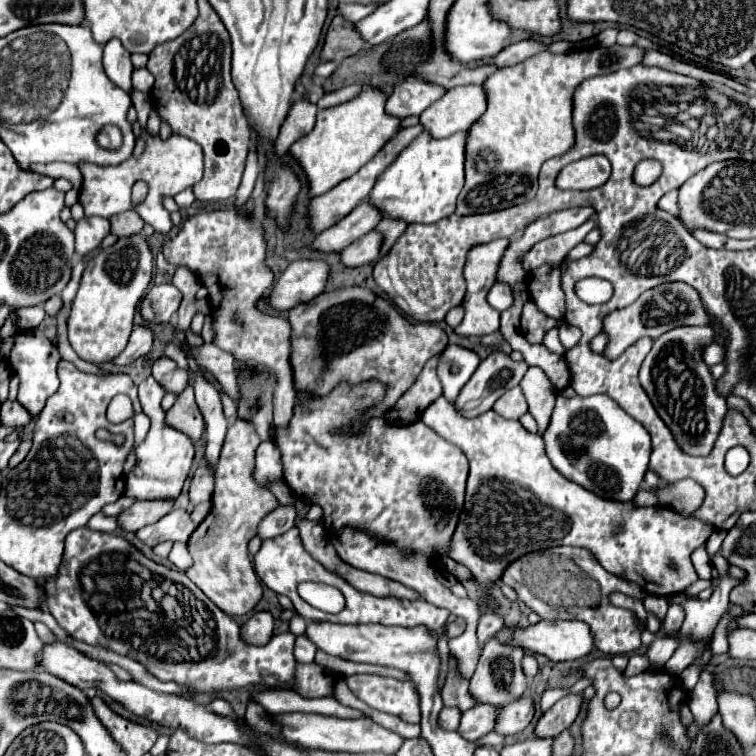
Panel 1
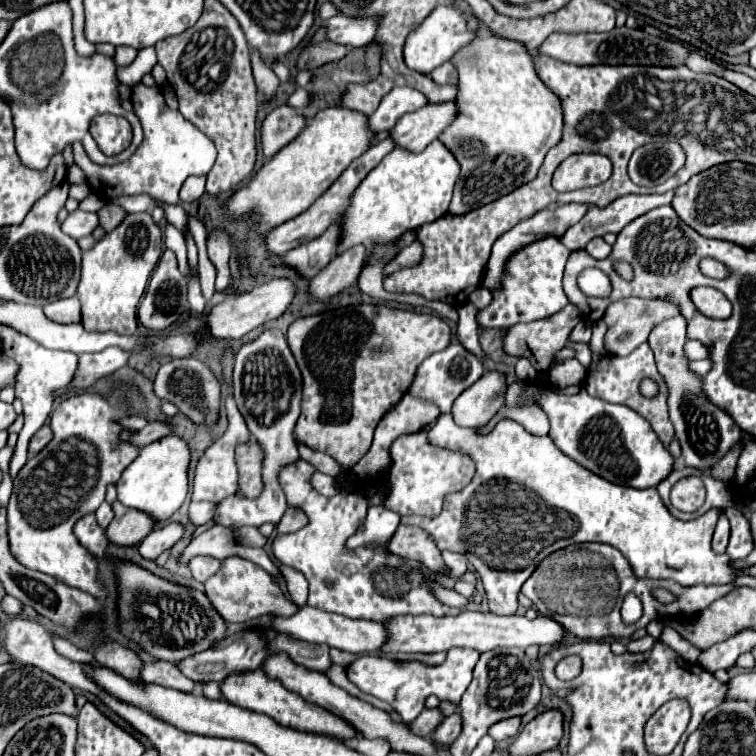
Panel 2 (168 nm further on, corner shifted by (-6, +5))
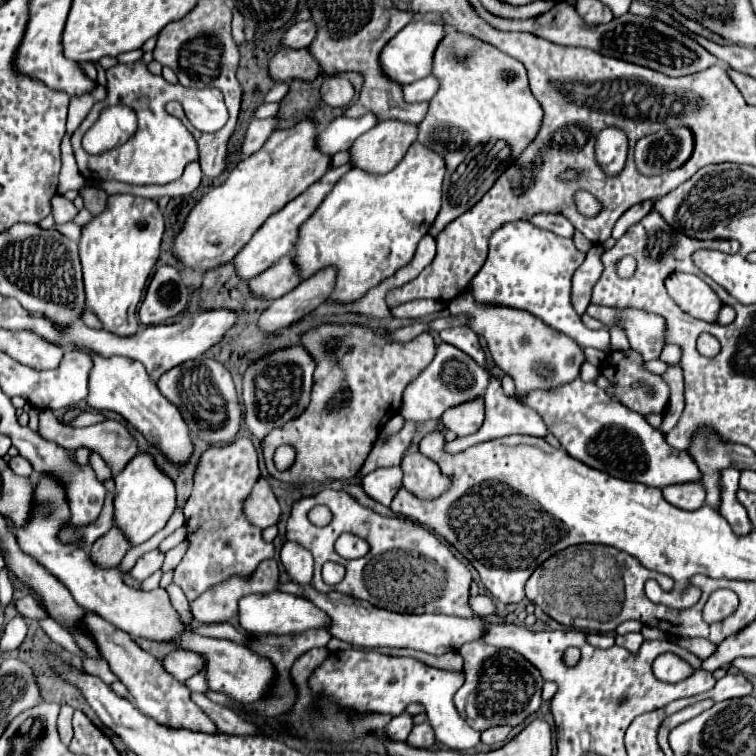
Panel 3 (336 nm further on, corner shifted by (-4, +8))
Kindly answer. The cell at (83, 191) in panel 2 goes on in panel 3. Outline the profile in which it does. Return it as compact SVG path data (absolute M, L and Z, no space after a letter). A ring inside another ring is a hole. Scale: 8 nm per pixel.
M66 135L62 139L62 171L60 171L60 183L58 183L58 193L66 193L70 189L80 191L82 187L86 187L86 179L80 175L76 161L74 161L74 153L70 147L70 137Z

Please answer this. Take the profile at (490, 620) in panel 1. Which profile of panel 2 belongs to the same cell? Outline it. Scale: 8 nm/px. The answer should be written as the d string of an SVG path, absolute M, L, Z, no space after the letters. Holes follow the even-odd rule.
M444 414L428 432L428 442L434 446L464 452L474 460L474 464L482 466L476 470L476 478L472 478L472 484L468 484L460 492L448 494L448 498L444 500L444 508L438 516L404 516L402 522L422 526L436 540L440 550L460 552L466 556L484 584L488 606L494 614L516 614L518 592L522 584L530 578L530 574L536 570L536 566L552 552L562 550L570 544L584 542L602 542L618 548L628 558L638 578L670 578L680 586L728 584L736 580L736 570L730 566L730 556L716 554L712 550L712 534L720 514L720 510L716 508L708 510L696 520L682 522L668 512L656 488L636 490L620 484L616 486L562 454L548 436L532 436L514 420L500 420L490 434L480 436L476 434L476 430L456 426L452 416Z

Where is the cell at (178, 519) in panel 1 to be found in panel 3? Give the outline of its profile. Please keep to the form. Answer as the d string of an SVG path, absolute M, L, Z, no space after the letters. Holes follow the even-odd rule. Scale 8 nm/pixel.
M160 549L148 551L148 553L144 553L144 555L136 561L136 565L132 567L130 575L132 575L138 583L142 583L142 581L144 581L146 577L150 577L156 569L160 569L162 563L164 563L164 553L162 553Z

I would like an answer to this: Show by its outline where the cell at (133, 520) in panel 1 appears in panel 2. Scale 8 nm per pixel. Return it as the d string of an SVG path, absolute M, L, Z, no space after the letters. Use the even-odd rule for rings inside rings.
M118 500L112 504L112 510L116 516L106 528L106 538L110 544L134 546L156 526L146 514L140 514L140 510L128 510Z

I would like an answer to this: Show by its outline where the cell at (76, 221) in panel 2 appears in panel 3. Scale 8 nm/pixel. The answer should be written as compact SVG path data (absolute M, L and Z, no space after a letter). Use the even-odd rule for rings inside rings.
M54 195L54 199L52 199L52 215L54 215L58 225L64 225L64 223L74 221L74 217L78 215L78 209L74 207L72 201L64 199L62 195Z

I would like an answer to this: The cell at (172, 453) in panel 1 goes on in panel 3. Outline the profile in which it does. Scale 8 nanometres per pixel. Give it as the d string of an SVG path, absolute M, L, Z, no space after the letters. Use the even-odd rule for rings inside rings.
M138 453L116 477L114 495L114 525L120 527L132 545L144 543L158 533L176 509L176 487L174 481L156 465L154 455Z

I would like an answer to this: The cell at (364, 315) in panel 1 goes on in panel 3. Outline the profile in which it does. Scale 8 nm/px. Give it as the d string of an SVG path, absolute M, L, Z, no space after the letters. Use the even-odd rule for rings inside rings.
M322 323L300 335L302 347L312 355L316 363L312 399L306 411L298 419L274 429L264 439L262 443L264 461L272 477L286 483L310 483L310 481L324 481L324 479L352 479L356 475L356 471L362 467L364 459L368 457L380 429L386 425L388 419L398 415L402 405L402 391L412 379L416 379L418 371L422 371L434 359L434 353L436 353L434 337L428 331L420 333L418 337L406 343L386 339L386 335L388 335L388 329L384 327L372 329L358 323L346 323L346 325ZM280 445L290 445L296 449L296 459L292 467L286 471L278 471L272 461L274 451Z

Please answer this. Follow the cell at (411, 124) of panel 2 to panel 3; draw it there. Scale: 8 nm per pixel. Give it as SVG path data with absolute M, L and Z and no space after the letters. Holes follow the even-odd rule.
M388 119L356 139L350 161L354 167L368 173L388 173L402 161L416 137L416 123L398 123L398 119Z

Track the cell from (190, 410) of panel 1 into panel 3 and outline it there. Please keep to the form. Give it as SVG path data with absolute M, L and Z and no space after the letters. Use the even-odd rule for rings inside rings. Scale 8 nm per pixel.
M40 411L40 425L38 425L38 435L50 439L52 443L60 443L60 447L66 447L68 451L70 449L78 449L78 447L88 447L88 449L94 449L96 453L102 455L102 459L108 463L108 467L112 469L112 473L116 475L136 453L138 453L138 441L130 435L130 431L118 423L118 421L104 421L104 423L96 423L96 425L90 425L90 427L70 427L70 425L64 425L60 423L52 411Z

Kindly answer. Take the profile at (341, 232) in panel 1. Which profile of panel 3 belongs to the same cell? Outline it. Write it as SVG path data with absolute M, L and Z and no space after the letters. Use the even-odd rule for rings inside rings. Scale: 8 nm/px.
M292 255L282 257L278 263L268 267L264 273L250 279L250 289L266 299L278 299L292 291L302 281L298 265L294 263Z

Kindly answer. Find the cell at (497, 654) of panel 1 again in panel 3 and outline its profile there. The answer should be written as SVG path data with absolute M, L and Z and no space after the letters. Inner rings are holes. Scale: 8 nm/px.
M474 641L466 643L460 649L460 655L464 657L466 683L456 691L454 705L458 707L462 719L476 731L484 731L496 725L516 727L540 707L544 685L542 675L528 659L516 651Z

